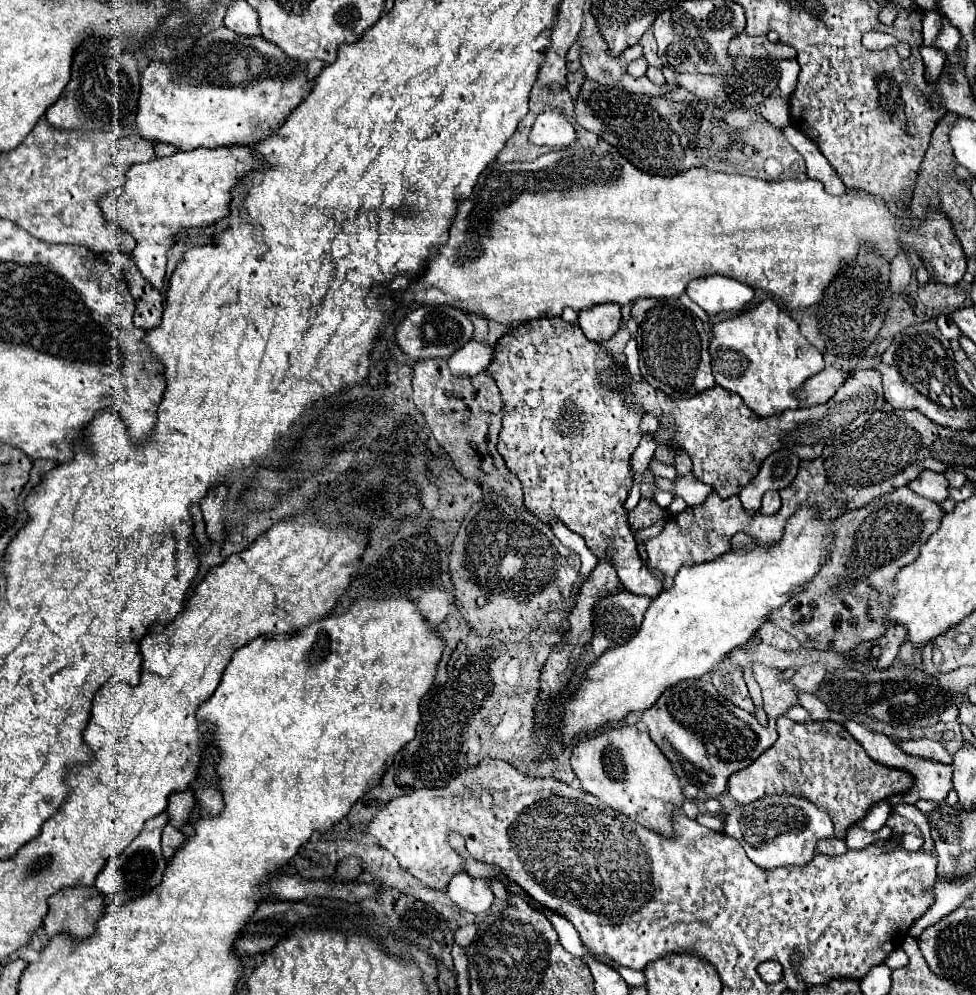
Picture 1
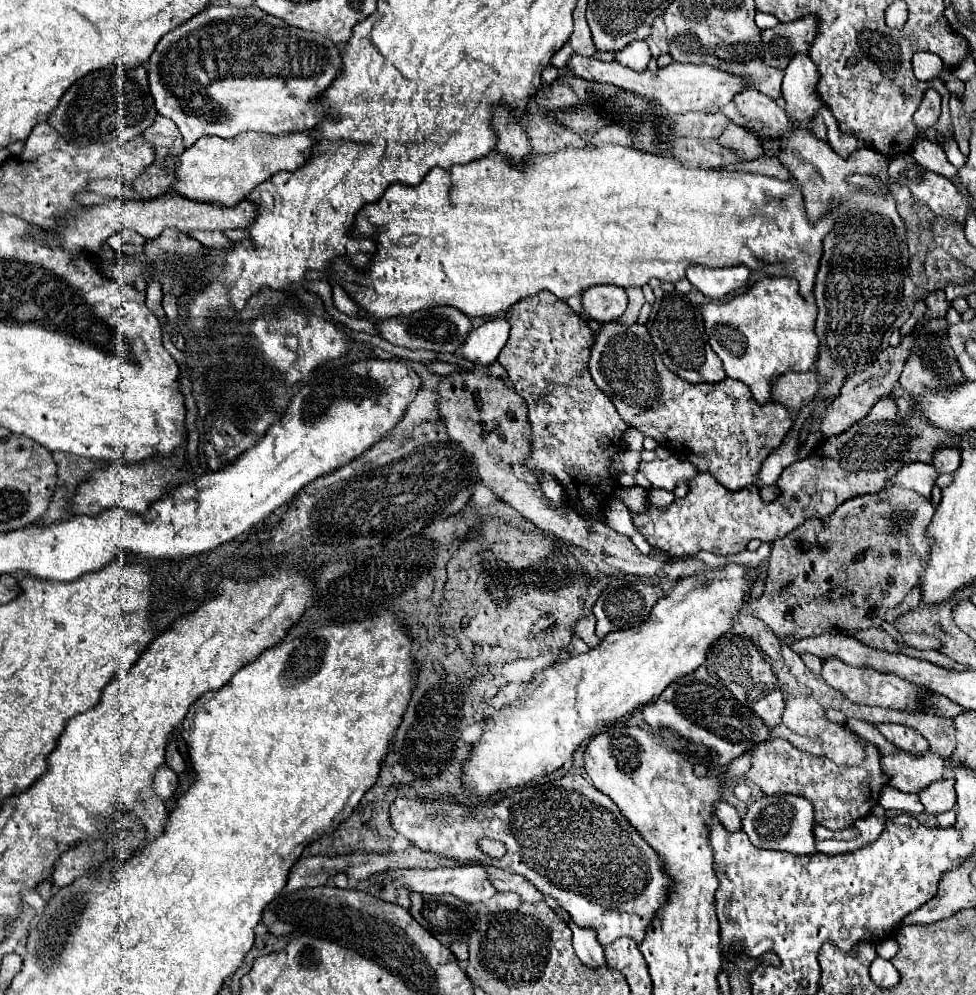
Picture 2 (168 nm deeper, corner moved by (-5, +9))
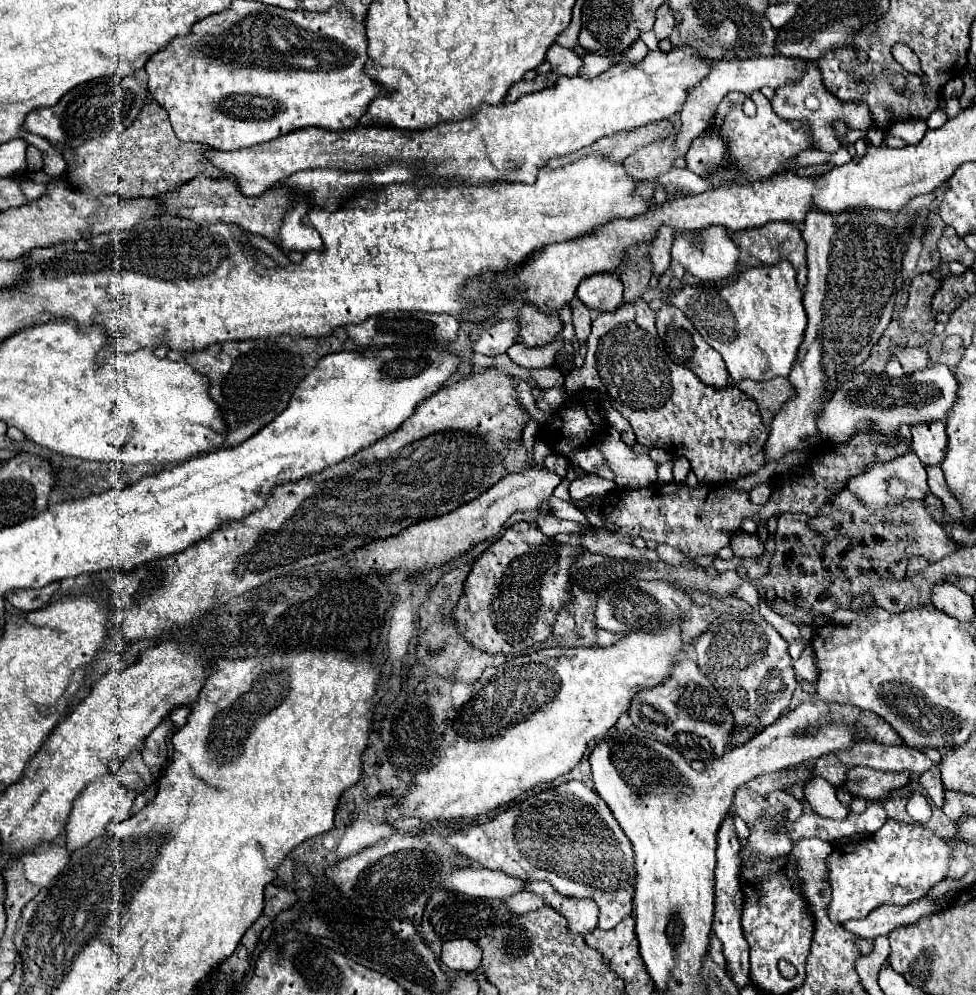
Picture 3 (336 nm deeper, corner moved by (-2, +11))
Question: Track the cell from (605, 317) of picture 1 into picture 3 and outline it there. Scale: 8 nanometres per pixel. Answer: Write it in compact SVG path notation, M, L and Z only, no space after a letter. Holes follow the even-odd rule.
M617 273L591 275L579 283L577 297L593 311L613 311L623 301L623 283Z

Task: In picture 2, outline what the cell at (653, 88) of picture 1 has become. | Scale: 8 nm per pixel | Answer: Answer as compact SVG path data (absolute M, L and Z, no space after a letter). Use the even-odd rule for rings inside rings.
M574 55L568 61L568 69L582 79L598 81L598 83L610 83L628 91L634 91L646 99L656 99L666 111L672 113L688 113L688 111L700 111L700 113L718 113L726 103L732 101L732 97L746 89L746 81L730 75L722 69L710 67L710 65L682 65L682 63L670 63L664 69L656 71L634 71L630 67L622 67L620 63L602 63L598 59Z

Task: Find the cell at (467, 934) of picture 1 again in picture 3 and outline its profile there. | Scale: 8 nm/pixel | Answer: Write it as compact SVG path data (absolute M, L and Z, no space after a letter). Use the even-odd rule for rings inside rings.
M453 939L443 943L441 961L455 971L475 971L481 965L483 953L479 953L479 945L471 939Z

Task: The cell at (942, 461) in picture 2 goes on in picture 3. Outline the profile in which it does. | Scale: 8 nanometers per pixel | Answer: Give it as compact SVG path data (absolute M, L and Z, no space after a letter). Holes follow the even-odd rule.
M931 421L931 425L911 427L911 449L919 455L923 465L941 465L947 447L947 433L941 421Z

